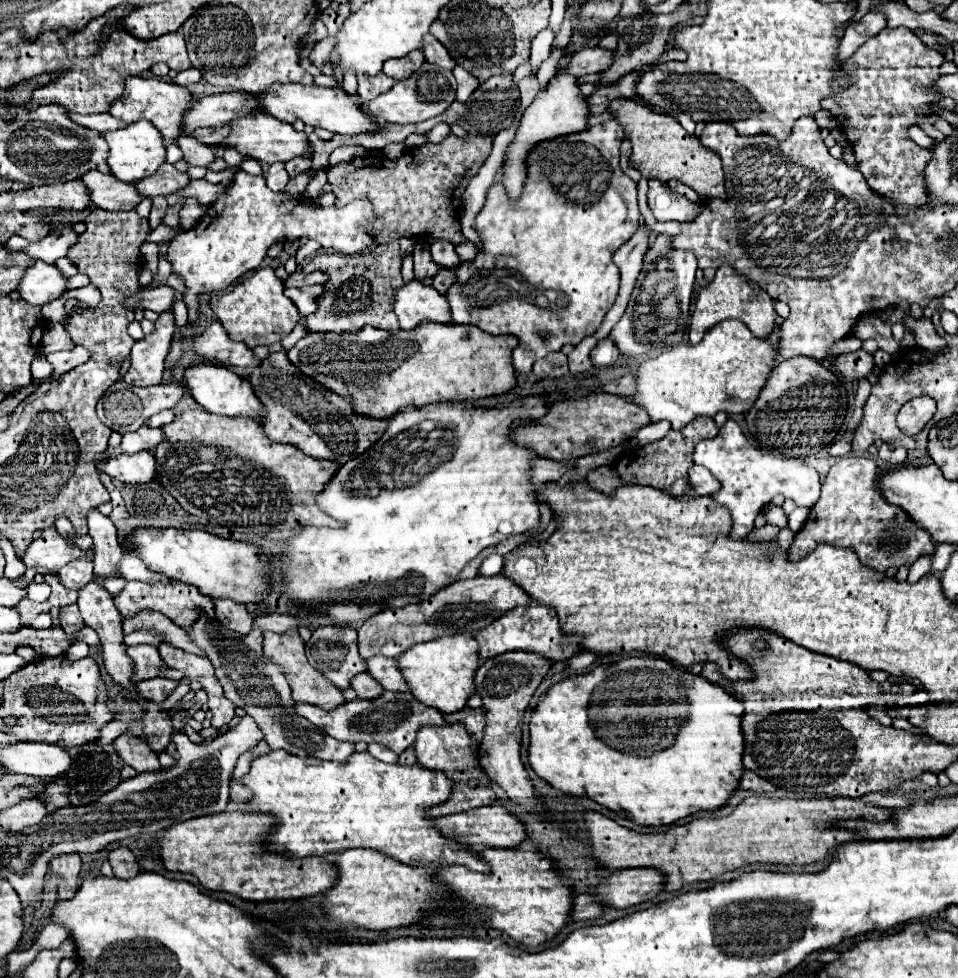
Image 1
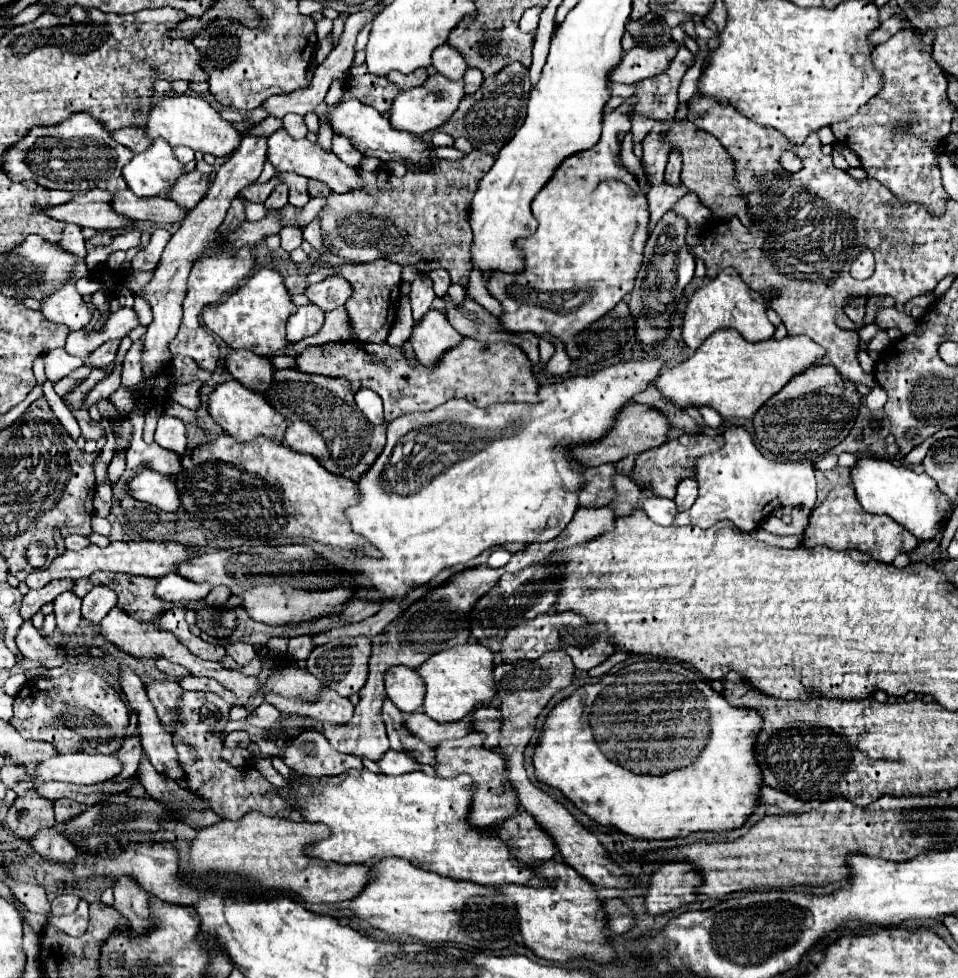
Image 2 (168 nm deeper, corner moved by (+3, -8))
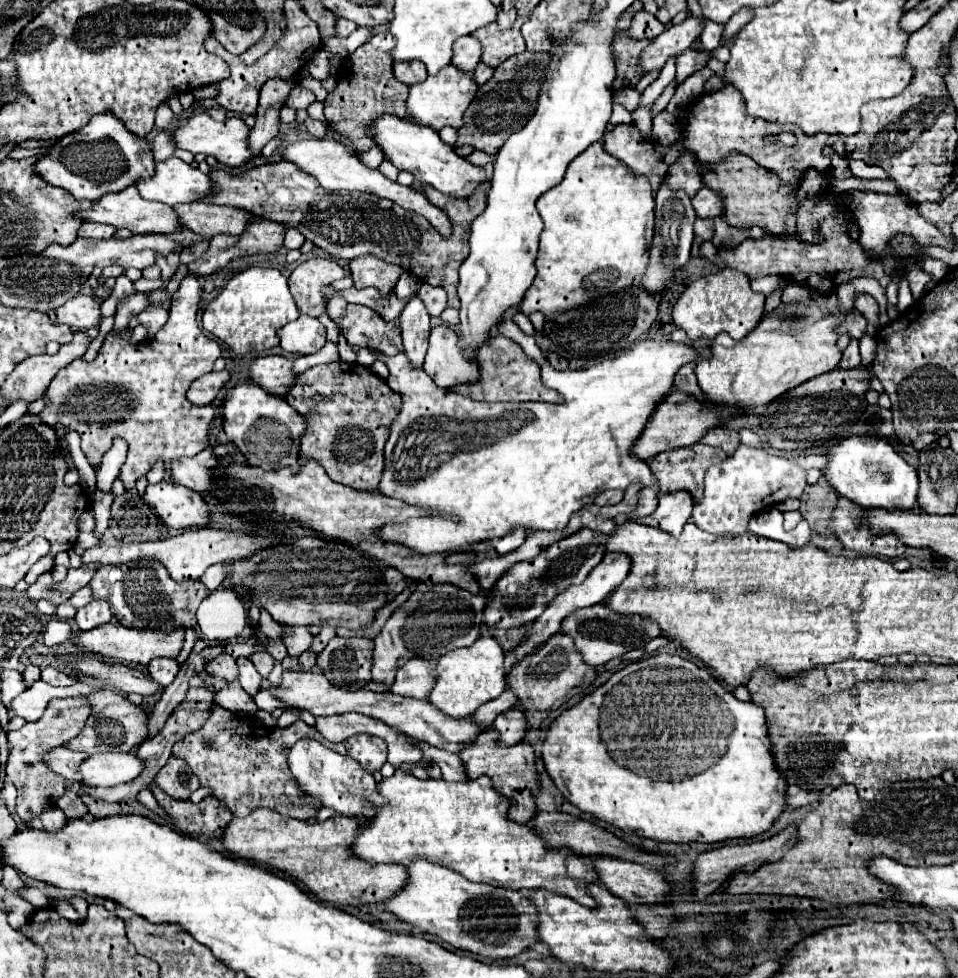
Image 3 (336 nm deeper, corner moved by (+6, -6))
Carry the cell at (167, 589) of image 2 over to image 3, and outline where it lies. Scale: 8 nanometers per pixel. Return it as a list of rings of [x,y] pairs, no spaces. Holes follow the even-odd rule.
[[[216,564],[216,566],[210,566],[210,568],[200,576],[200,582],[202,582],[208,590],[216,590],[216,588],[220,588],[224,576],[226,576],[224,564]]]

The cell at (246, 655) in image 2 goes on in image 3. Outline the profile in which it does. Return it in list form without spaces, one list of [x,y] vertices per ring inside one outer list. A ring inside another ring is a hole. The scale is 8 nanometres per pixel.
[[[240,656],[240,658],[236,658],[236,662],[238,662],[238,670],[240,670],[238,682],[242,684],[242,688],[244,688],[248,694],[254,696],[254,694],[260,690],[260,678],[262,678],[262,676],[256,672],[254,664],[250,662],[250,658]]]

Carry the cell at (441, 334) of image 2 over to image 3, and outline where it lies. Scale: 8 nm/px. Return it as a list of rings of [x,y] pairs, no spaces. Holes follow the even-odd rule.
[[[434,326],[430,330],[430,346],[424,360],[424,372],[440,386],[450,388],[458,382],[476,382],[478,366],[464,356],[460,336],[448,326]]]

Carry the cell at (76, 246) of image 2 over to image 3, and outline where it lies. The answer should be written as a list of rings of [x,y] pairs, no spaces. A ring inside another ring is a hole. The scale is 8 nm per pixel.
[[[84,222],[84,226],[80,226],[80,230],[78,230],[78,236],[80,238],[112,238],[112,234],[114,234],[116,230],[112,228],[112,226],[104,226],[104,224],[86,224]]]

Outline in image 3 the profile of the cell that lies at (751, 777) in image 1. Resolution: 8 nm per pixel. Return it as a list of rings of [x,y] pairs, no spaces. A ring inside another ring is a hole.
[[[788,786],[788,790],[786,790],[786,806],[790,806],[790,808],[802,808],[802,806],[808,806],[814,798],[818,798],[816,792],[800,790],[798,786]]]

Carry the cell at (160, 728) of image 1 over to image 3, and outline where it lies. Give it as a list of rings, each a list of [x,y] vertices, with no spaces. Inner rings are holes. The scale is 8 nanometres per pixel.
[[[174,756],[168,758],[166,766],[158,772],[154,782],[172,798],[180,798],[180,800],[190,798],[190,792],[194,792],[200,786],[198,778],[188,770],[188,766],[184,766],[184,762],[176,760]],[[182,774],[184,774],[184,780],[182,780]]]

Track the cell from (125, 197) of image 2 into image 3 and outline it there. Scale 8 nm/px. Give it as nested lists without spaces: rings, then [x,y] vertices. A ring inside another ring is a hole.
[[[190,202],[176,204],[174,212],[178,214],[178,222],[200,236],[216,236],[216,234],[238,234],[246,228],[252,214],[248,210],[240,210],[234,206],[216,206],[206,202]]]

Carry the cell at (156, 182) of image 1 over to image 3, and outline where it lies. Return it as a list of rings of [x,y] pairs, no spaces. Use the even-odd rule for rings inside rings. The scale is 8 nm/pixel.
[[[284,160],[278,164],[264,164],[234,174],[228,170],[210,170],[208,176],[212,192],[204,198],[204,202],[244,208],[252,214],[280,224],[288,222],[296,226],[306,240],[312,240],[318,248],[334,258],[352,260],[364,254],[374,254],[384,262],[402,266],[420,282],[442,286],[448,294],[448,306],[460,306],[456,294],[458,268],[460,262],[464,262],[464,258],[468,256],[468,226],[472,224],[472,218],[476,218],[476,214],[484,210],[484,182],[480,182],[474,194],[466,198],[440,194],[436,188],[424,186],[424,196],[442,212],[446,212],[452,224],[450,236],[442,236],[424,216],[404,210],[390,200],[364,192],[324,192],[316,178],[300,172],[298,166],[292,166]]]

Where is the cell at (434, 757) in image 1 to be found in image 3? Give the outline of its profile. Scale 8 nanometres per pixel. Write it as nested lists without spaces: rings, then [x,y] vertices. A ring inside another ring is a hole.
[[[488,728],[488,730],[482,730],[472,744],[466,744],[460,750],[460,758],[464,762],[466,776],[468,778],[488,776],[492,780],[492,788],[510,800],[508,818],[512,822],[528,824],[532,814],[536,814],[534,794],[540,788],[540,784],[536,780],[536,768],[534,768],[534,750],[526,742],[520,742],[520,744],[510,746],[510,748],[498,748],[496,738],[498,738],[496,730]]]

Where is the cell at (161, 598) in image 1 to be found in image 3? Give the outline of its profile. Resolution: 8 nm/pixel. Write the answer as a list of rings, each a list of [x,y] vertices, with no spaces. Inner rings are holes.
[[[222,652],[222,654],[218,654],[214,660],[210,660],[206,670],[212,672],[212,674],[216,674],[216,676],[220,676],[220,678],[226,678],[228,682],[232,682],[232,680],[238,678],[236,660],[234,660],[230,654],[226,654],[226,652]]]

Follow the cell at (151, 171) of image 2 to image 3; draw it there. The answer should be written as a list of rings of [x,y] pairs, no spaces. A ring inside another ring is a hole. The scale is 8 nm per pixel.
[[[170,156],[164,162],[156,162],[154,174],[146,180],[138,180],[136,188],[146,200],[174,206],[180,202],[202,200],[210,190],[210,178],[180,158]]]

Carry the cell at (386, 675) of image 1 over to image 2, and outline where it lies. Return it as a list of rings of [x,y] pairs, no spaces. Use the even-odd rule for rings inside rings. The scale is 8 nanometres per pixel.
[[[393,666],[385,674],[385,690],[387,690],[389,700],[401,712],[421,710],[425,684],[423,684],[423,678],[417,674],[417,670],[407,668],[407,666]]]

